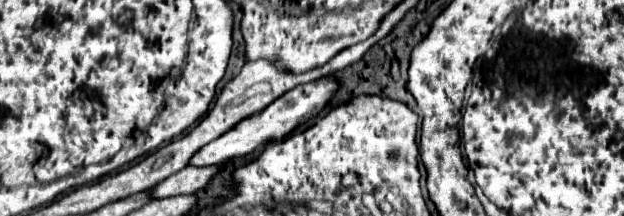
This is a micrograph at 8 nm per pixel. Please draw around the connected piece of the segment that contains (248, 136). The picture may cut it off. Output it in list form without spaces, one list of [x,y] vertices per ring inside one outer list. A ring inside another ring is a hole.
[[[322,77],[318,81],[312,83],[304,83],[294,87],[292,91],[286,91],[286,95],[280,95],[278,99],[274,99],[268,107],[264,107],[262,111],[258,111],[256,115],[250,115],[246,119],[242,119],[240,123],[236,123],[232,129],[228,129],[224,135],[220,135],[218,139],[210,141],[206,147],[202,147],[202,151],[196,151],[194,157],[190,159],[188,165],[194,167],[208,167],[208,165],[220,165],[224,161],[230,161],[234,157],[242,157],[242,155],[250,155],[254,153],[258,147],[262,147],[266,141],[272,139],[282,139],[286,137],[294,127],[298,127],[300,123],[308,121],[310,117],[318,115],[320,109],[330,101],[330,97],[336,93],[338,83],[332,77]]]

